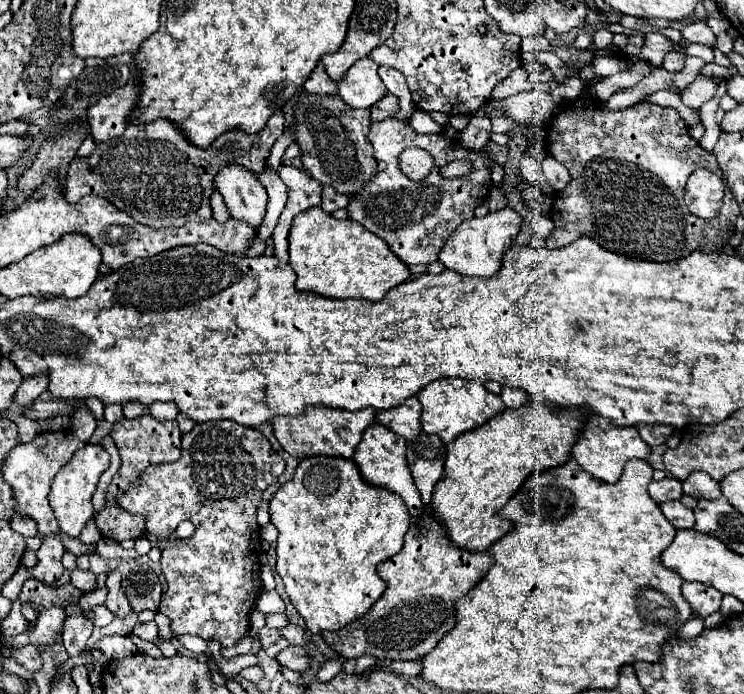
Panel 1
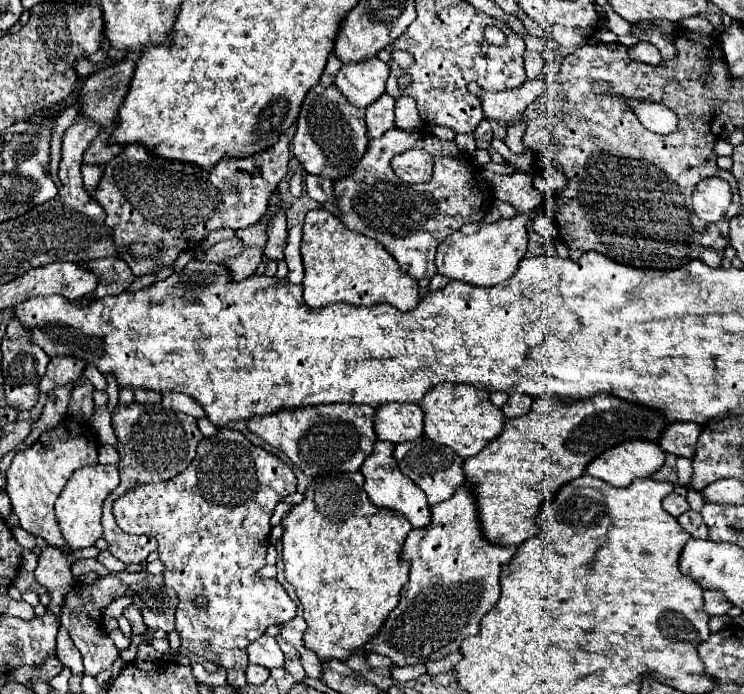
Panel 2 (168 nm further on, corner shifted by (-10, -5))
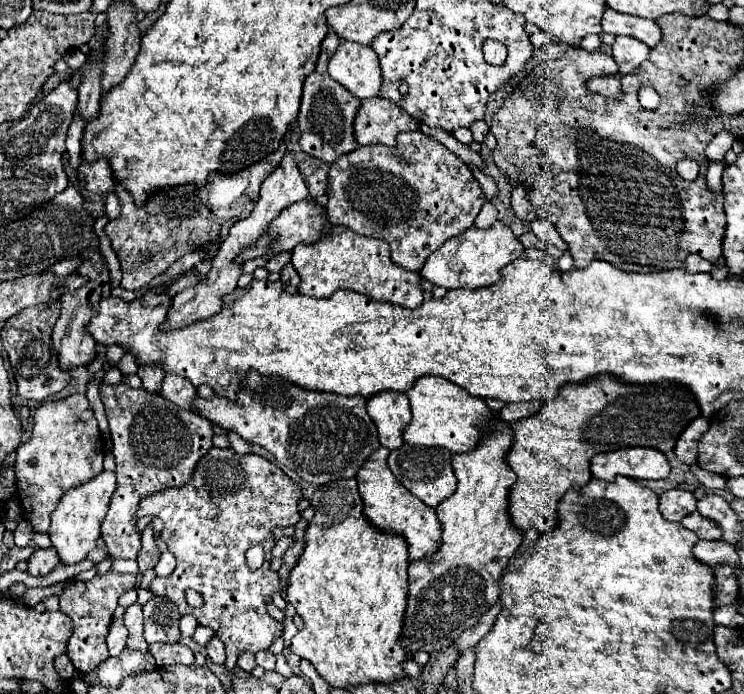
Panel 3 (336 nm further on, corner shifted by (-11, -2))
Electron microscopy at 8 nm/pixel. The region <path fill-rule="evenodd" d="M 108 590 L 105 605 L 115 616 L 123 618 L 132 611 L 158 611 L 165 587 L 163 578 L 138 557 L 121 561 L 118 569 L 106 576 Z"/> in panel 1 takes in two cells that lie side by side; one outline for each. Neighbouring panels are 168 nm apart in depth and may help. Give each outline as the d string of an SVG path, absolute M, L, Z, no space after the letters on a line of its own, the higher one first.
M138 557L121 561L118 569L122 575L123 591L129 599L132 611L137 613L142 610L158 611L165 591L165 587L162 586L163 578Z
M114 569L107 574L106 578L108 593L105 605L108 606L109 610L111 610L115 616L123 618L123 616L131 613L132 609L125 591L123 591L121 584L122 575L119 569Z

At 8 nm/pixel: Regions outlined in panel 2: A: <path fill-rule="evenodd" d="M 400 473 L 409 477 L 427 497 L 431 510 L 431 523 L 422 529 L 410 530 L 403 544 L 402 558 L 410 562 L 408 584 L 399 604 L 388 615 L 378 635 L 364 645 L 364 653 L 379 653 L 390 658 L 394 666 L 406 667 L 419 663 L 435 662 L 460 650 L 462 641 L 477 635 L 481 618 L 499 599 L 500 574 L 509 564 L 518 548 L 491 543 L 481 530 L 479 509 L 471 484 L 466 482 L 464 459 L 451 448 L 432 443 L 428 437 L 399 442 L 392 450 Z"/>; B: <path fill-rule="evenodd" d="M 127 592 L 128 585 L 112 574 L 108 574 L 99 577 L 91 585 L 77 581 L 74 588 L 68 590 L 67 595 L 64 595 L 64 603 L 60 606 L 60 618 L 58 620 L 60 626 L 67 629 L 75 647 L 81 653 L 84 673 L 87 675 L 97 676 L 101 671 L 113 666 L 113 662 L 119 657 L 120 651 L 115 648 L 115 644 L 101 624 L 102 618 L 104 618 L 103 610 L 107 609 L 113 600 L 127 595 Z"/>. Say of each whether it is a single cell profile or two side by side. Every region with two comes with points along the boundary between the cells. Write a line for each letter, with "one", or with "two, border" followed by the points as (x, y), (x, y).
A: two, border (465, 482), (448, 498), (430, 506)
B: one

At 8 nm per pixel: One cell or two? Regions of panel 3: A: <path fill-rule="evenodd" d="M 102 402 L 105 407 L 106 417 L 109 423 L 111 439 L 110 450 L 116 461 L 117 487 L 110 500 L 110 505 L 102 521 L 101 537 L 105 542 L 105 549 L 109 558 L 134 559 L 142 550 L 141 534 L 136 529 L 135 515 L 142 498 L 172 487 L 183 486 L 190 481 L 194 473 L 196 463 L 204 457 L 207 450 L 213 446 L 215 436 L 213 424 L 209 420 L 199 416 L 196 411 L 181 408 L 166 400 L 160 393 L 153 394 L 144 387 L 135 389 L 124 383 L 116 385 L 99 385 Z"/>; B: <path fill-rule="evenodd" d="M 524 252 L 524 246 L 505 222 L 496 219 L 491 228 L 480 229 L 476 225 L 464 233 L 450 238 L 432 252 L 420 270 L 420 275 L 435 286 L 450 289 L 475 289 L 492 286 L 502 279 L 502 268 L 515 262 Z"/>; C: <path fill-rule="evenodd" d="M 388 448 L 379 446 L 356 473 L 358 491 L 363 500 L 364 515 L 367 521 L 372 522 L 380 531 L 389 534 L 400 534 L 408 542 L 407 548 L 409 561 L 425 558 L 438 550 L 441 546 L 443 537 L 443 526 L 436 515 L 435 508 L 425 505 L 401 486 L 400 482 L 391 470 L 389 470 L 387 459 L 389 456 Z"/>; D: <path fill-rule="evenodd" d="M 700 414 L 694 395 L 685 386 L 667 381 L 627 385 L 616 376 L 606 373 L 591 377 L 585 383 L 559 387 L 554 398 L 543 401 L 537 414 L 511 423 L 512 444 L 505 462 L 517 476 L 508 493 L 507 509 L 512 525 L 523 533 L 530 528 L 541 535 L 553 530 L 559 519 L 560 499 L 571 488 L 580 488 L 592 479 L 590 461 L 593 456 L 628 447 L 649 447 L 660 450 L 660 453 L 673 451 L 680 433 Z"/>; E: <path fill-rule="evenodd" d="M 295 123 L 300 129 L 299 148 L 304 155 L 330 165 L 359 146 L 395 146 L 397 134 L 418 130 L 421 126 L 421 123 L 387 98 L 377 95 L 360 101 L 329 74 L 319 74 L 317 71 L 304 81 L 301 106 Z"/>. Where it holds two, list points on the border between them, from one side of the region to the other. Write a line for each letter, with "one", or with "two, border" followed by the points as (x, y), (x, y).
A: one
B: one
C: one
D: one
E: two, border (361, 101), (353, 119), (353, 133), (359, 145)

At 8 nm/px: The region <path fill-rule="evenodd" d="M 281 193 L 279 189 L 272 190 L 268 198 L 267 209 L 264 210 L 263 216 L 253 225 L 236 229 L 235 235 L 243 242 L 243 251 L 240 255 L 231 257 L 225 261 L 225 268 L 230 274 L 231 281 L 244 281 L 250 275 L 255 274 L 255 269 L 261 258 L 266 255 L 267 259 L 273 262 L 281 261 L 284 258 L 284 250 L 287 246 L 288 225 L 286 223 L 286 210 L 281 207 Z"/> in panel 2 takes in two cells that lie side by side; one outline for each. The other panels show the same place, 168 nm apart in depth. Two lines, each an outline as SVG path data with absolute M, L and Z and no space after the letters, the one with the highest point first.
M275 188L268 198L267 209L264 210L259 221L244 229L236 229L235 235L243 242L243 251L224 263L231 281L244 281L250 275L255 274L255 269L261 263L268 241L267 228L271 221L274 221L275 214L282 210L281 203L281 193L278 188Z
M280 210L278 214L275 214L274 221L271 221L266 231L268 241L265 245L264 255L273 262L281 261L284 258L288 236L286 212L286 210Z

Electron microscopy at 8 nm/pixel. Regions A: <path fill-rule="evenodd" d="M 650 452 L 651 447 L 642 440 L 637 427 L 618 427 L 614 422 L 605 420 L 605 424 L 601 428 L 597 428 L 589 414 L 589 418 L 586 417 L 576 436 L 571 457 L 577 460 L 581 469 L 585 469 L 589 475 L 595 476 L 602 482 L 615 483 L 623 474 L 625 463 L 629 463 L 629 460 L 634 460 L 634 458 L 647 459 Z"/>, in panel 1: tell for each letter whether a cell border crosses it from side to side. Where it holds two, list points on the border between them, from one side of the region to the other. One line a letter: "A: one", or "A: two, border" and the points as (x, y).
A: one

